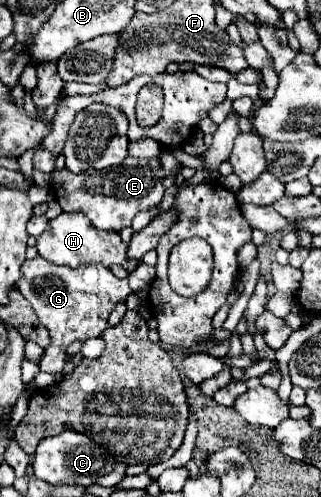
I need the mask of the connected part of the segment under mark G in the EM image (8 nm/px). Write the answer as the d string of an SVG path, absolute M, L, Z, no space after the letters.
M43 257L27 259L21 267L21 279L17 281L19 291L35 309L39 321L49 329L51 345L39 363L41 371L61 375L65 367L67 347L73 341L87 341L99 337L107 329L107 317L119 301L125 301L131 293L127 279L117 279L111 269L101 265L85 265L79 269L55 265Z

